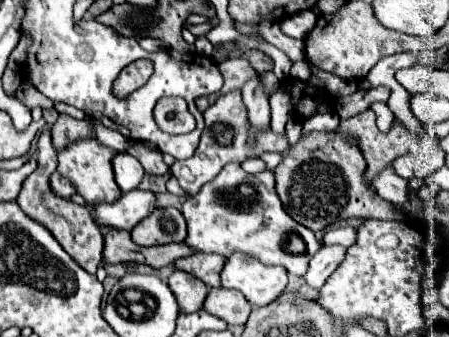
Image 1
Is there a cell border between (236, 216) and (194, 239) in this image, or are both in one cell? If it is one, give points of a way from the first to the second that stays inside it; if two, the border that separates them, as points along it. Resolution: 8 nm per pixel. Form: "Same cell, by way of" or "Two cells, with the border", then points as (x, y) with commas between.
Same cell, by way of (221, 225), (197, 240)

